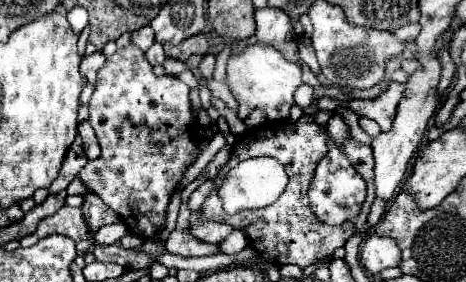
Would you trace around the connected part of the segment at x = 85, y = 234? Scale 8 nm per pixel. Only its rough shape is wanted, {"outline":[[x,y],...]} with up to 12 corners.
{"outline":[[64,205],[20,239],[22,247],[62,233],[90,239],[82,209]]}

